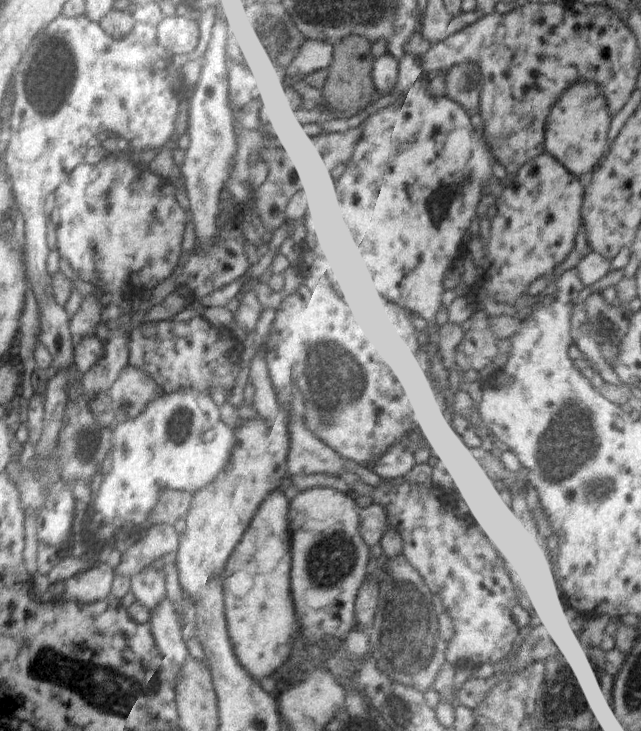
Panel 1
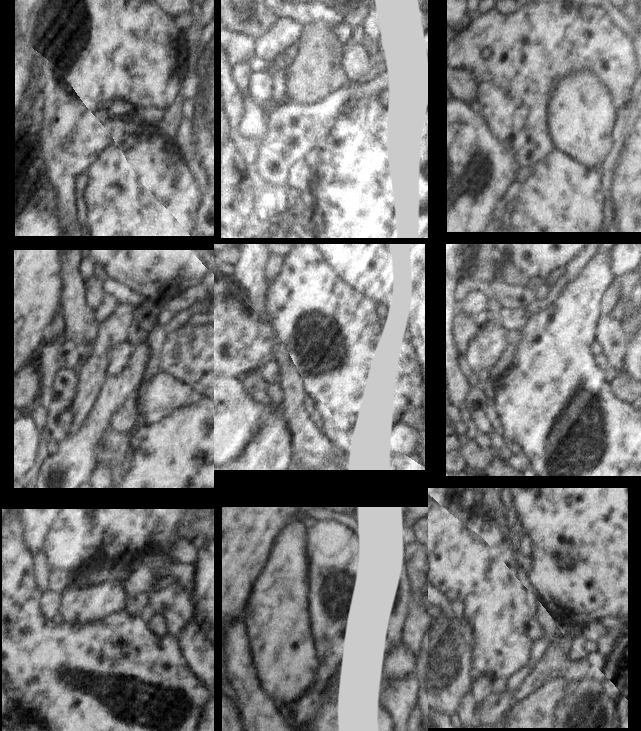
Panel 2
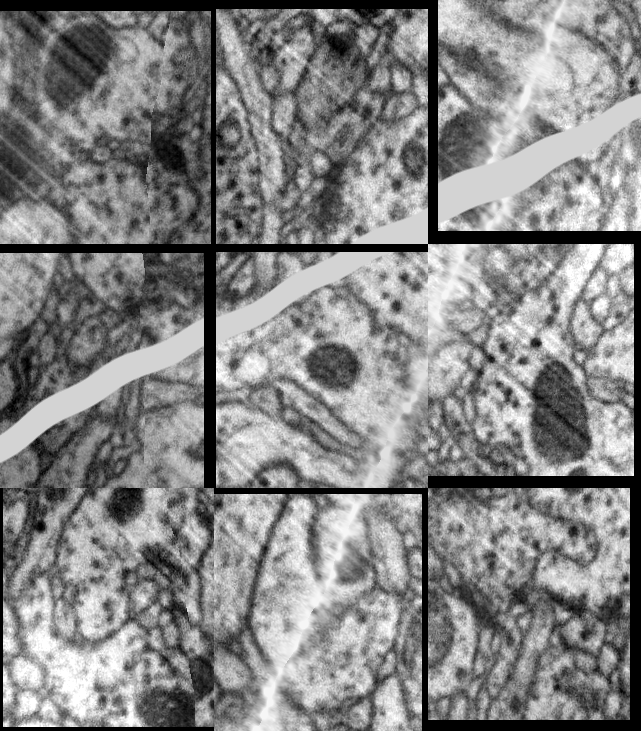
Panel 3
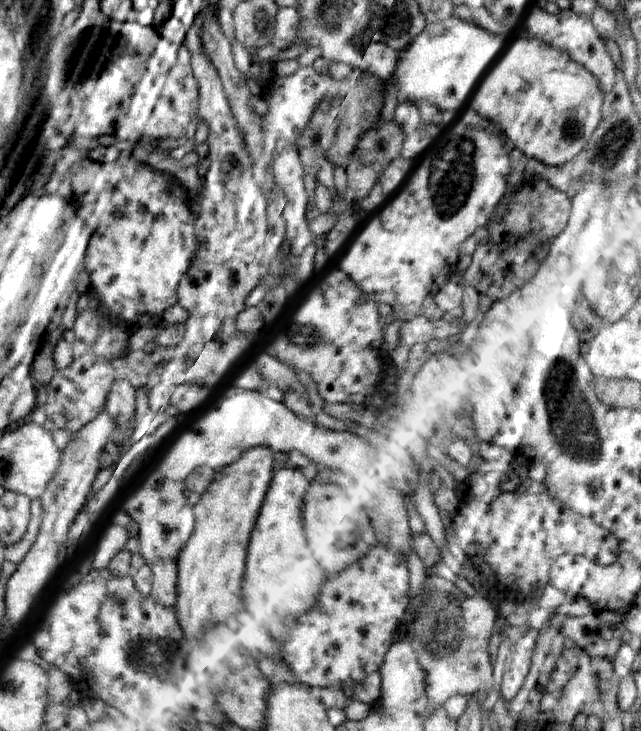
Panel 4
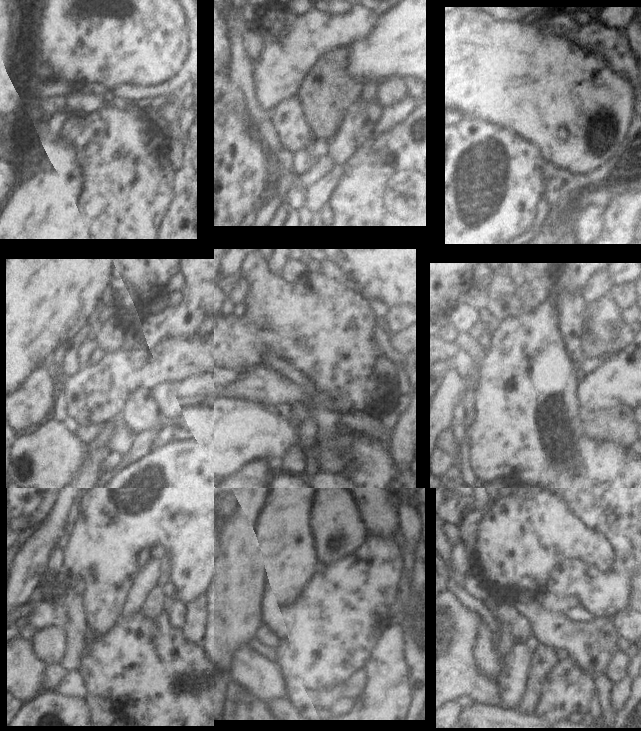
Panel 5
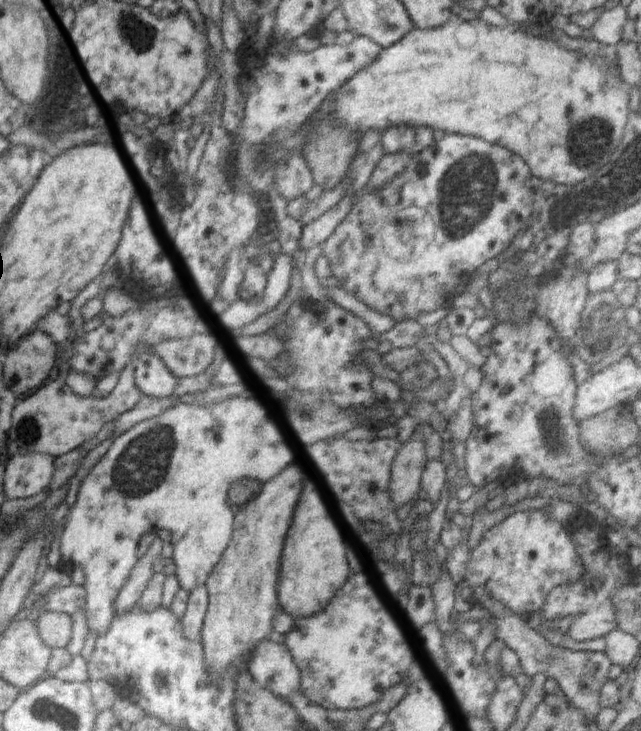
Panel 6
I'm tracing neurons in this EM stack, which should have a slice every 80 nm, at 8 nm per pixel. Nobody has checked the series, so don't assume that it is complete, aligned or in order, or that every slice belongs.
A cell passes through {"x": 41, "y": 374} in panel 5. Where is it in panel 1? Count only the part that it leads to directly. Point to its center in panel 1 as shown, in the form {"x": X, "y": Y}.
{"x": 1, "y": 389}

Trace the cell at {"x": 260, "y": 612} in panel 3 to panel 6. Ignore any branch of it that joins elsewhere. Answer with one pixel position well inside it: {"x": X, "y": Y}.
{"x": 313, "y": 568}

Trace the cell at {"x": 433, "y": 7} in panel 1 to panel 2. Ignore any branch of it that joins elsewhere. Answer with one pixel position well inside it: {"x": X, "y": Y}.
{"x": 454, "y": 10}

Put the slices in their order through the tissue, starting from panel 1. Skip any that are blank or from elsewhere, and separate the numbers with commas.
1, 2, 3, 4, 5, 6

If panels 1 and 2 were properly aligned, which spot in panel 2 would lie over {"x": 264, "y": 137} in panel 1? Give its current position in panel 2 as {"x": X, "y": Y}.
{"x": 255, "y": 103}

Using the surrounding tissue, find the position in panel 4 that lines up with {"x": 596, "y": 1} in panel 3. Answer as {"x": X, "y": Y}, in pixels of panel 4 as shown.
{"x": 574, "y": 29}

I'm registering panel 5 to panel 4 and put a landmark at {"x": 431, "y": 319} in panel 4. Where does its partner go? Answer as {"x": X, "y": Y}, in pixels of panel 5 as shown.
{"x": 443, "y": 341}

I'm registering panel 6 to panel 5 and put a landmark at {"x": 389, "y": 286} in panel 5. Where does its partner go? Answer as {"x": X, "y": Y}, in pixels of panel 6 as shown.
{"x": 390, "y": 306}

